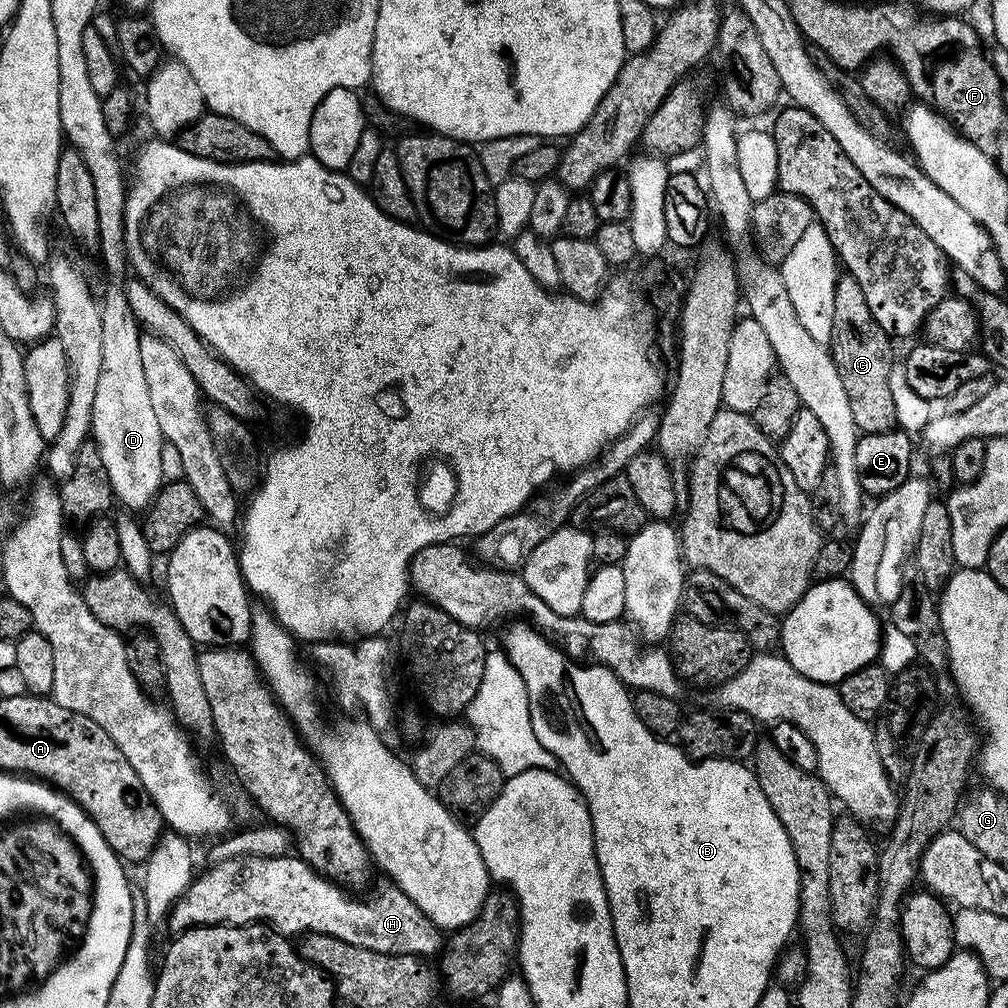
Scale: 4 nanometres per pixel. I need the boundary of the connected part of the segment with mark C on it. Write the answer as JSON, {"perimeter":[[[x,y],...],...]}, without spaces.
{"perimeter":[[[841,275],[834,292],[834,321],[831,322],[829,347],[857,431],[882,433],[891,431],[896,425],[896,412],[892,399],[889,372],[893,368],[892,338],[882,330],[870,312],[866,296],[858,282],[850,275]]]}

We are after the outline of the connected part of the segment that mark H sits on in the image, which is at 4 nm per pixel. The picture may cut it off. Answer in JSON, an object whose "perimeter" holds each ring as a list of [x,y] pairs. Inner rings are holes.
{"perimeter":[[[296,854],[227,860],[211,865],[199,876],[204,882],[194,886],[194,908],[190,908],[190,916],[201,926],[263,922],[289,938],[317,932],[342,938],[350,946],[378,950],[378,954],[421,958],[435,957],[442,948],[441,929],[391,882],[378,885],[365,900],[355,900],[344,893],[347,891],[341,885],[311,868]]]}

